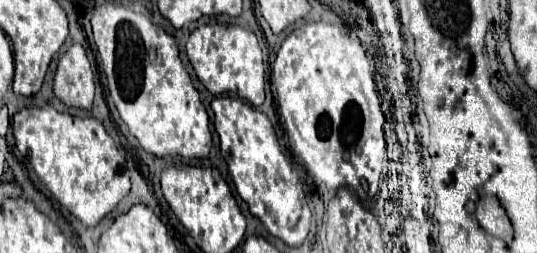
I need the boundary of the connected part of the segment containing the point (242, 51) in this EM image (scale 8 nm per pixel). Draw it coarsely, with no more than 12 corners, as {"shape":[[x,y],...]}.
{"shape":[[202,25],[186,49],[212,95],[264,103],[252,31]]}

